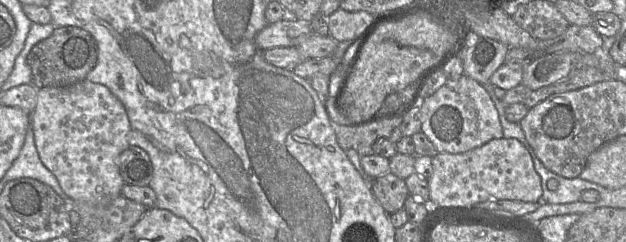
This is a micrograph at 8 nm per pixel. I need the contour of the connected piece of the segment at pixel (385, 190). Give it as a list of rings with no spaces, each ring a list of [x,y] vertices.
[[[388,172],[369,181],[372,194],[388,215],[403,209],[410,195],[403,179]]]

